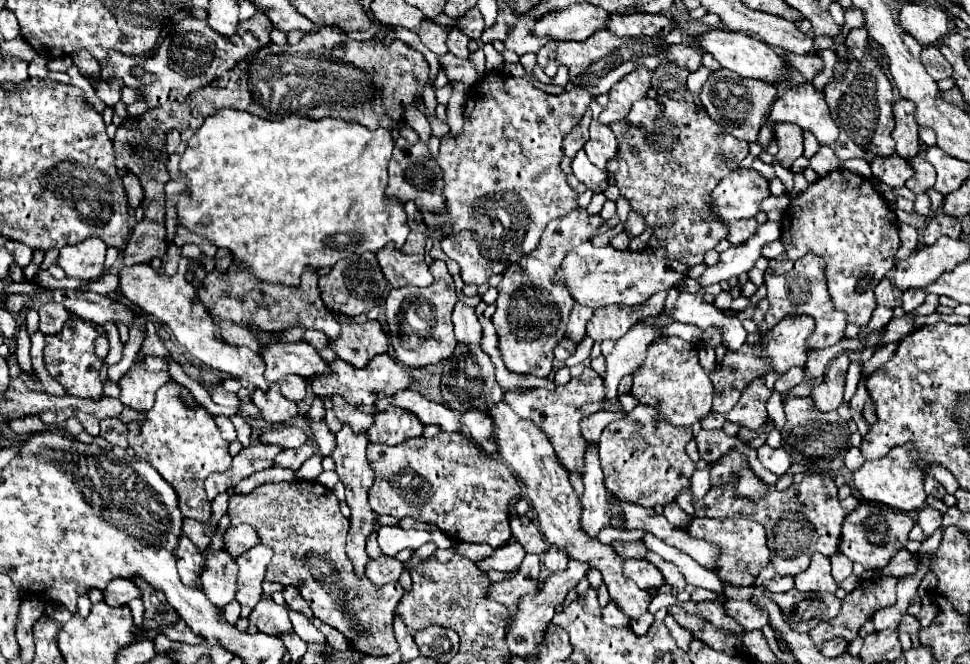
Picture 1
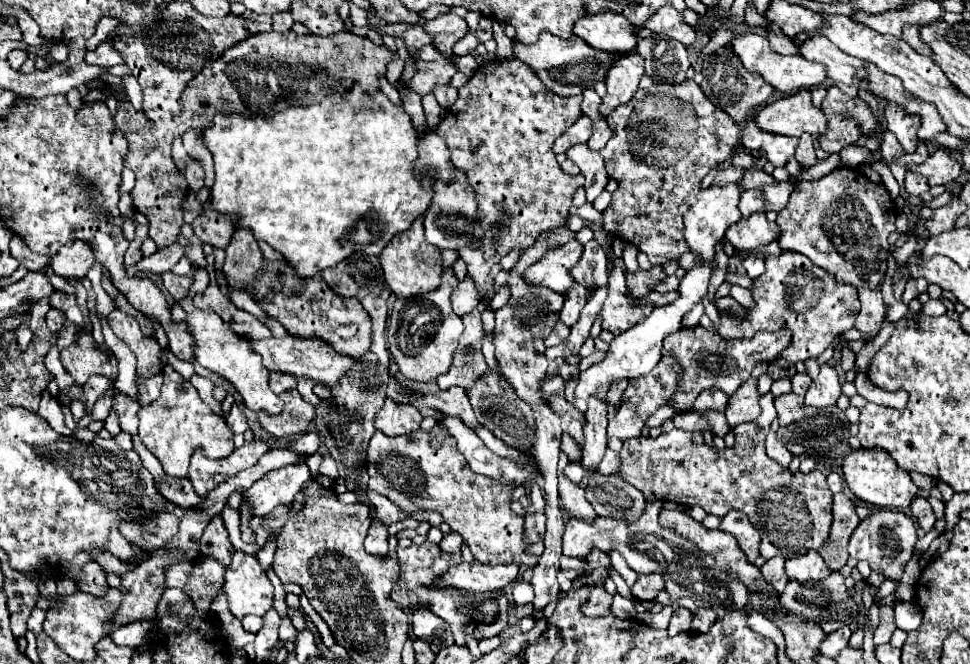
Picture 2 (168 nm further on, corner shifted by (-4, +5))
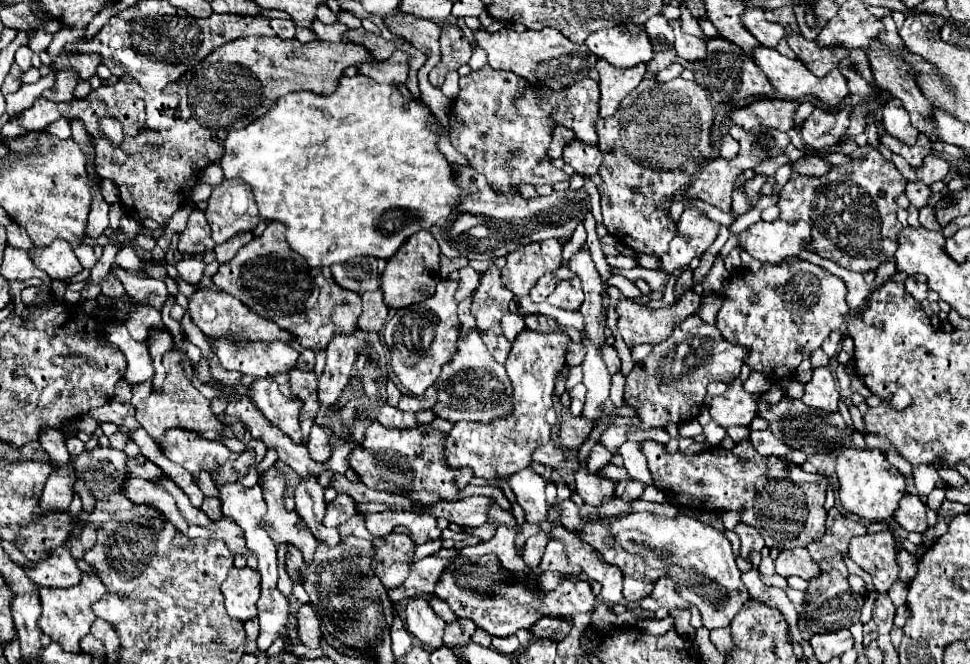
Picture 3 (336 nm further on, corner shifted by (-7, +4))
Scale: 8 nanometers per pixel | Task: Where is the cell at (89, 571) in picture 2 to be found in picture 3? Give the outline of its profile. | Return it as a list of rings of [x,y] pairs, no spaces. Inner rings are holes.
[[[63,545],[57,547],[47,561],[39,561],[27,575],[43,587],[73,587],[81,583],[81,569]]]

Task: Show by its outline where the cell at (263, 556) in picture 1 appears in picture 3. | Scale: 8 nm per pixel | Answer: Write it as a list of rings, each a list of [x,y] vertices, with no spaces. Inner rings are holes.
[[[233,567],[221,585],[229,617],[245,623],[257,617],[257,599],[261,593],[261,575],[251,567]]]

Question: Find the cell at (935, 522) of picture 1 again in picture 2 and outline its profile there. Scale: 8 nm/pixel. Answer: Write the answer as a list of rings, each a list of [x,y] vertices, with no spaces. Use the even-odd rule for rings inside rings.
[[[920,496],[912,500],[910,516],[916,518],[918,526],[920,526],[922,530],[926,530],[926,532],[928,532],[928,530],[934,526],[934,522],[936,522],[936,516],[934,516],[934,512],[932,512],[928,500],[926,500],[926,498],[920,498]]]

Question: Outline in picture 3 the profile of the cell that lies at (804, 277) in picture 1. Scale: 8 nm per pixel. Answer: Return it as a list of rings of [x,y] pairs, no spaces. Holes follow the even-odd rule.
[[[801,259],[763,263],[757,273],[733,273],[721,297],[723,307],[717,315],[717,329],[731,343],[747,347],[751,351],[747,365],[773,381],[793,377],[799,363],[809,359],[829,333],[839,329],[853,313],[845,299],[847,287],[843,279]]]

